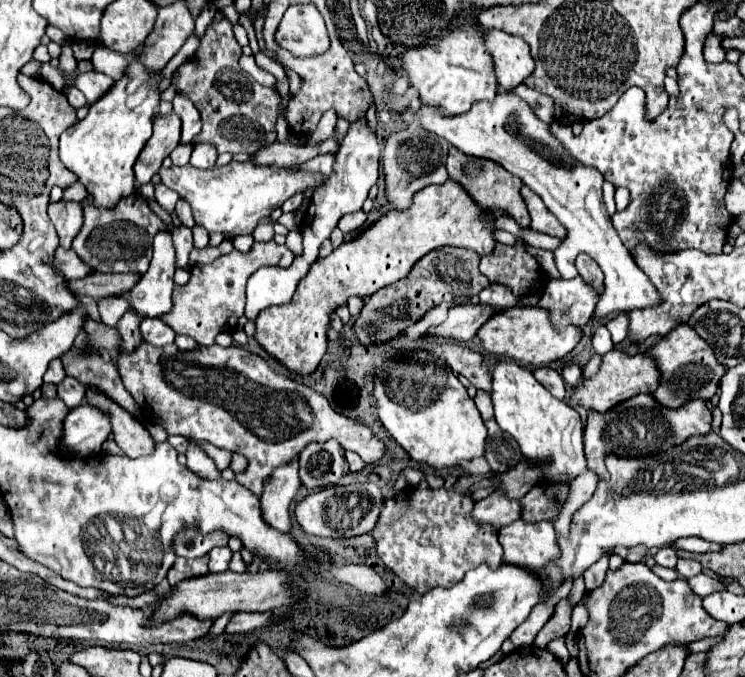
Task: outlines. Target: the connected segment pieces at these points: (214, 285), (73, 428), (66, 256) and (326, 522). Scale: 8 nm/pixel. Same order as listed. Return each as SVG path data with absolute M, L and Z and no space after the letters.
M254 242L250 252L232 250L226 256L216 258L210 264L196 264L190 270L190 280L184 286L174 286L172 308L160 320L164 320L176 334L192 336L198 344L210 346L220 332L234 332L238 318L244 316L246 302L246 280L252 272L262 266L290 266L294 254L286 248L272 242Z
M82 404L80 408L70 410L66 416L58 452L70 452L70 456L96 456L108 434L108 416L98 408Z
M56 248L54 252L54 262L52 266L56 268L56 272L60 272L66 280L72 280L72 278L84 278L92 272L92 268L88 264L84 264L78 254L70 248L70 250L64 250L64 248Z
M360 482L340 488L324 488L306 496L296 504L296 520L306 534L324 536L324 538L352 538L366 532L372 532L380 512L384 508L382 490L374 482Z

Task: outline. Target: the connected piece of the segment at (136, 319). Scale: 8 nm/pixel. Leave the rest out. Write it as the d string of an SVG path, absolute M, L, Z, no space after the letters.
M128 310L122 320L118 322L118 330L122 336L122 344L120 344L120 352L128 352L132 348L136 348L136 344L142 342L142 334L140 334L140 322L144 316L140 316L138 312Z

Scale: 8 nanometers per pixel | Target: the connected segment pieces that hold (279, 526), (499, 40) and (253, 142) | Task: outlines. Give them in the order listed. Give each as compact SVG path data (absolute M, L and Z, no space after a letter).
M298 462L286 464L284 468L276 468L272 472L272 480L268 488L264 488L260 498L262 518L276 530L288 534L292 530L292 514L290 506L298 494L300 478L298 478Z
M486 28L484 44L494 60L498 86L510 90L522 84L522 80L534 72L534 60L530 56L530 48L522 38Z
M228 18L208 24L198 52L184 62L172 76L172 86L178 96L190 98L202 116L202 132L194 136L192 144L210 142L220 154L246 152L252 154L264 144L276 140L276 120L282 96L272 88L258 86L238 64L242 46L236 42Z

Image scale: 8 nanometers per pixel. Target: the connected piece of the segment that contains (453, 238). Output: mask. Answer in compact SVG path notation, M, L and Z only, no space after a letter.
M452 180L444 186L426 186L414 194L408 210L388 210L378 222L364 228L356 238L346 240L326 258L312 264L308 276L298 284L296 298L284 306L272 306L256 318L256 340L286 364L290 370L306 376L314 372L328 348L330 316L338 306L346 304L350 296L368 298L376 290L390 286L412 272L412 266L434 248L456 246L488 254L496 240L492 236L494 224L486 220L484 210L478 208L470 196Z

